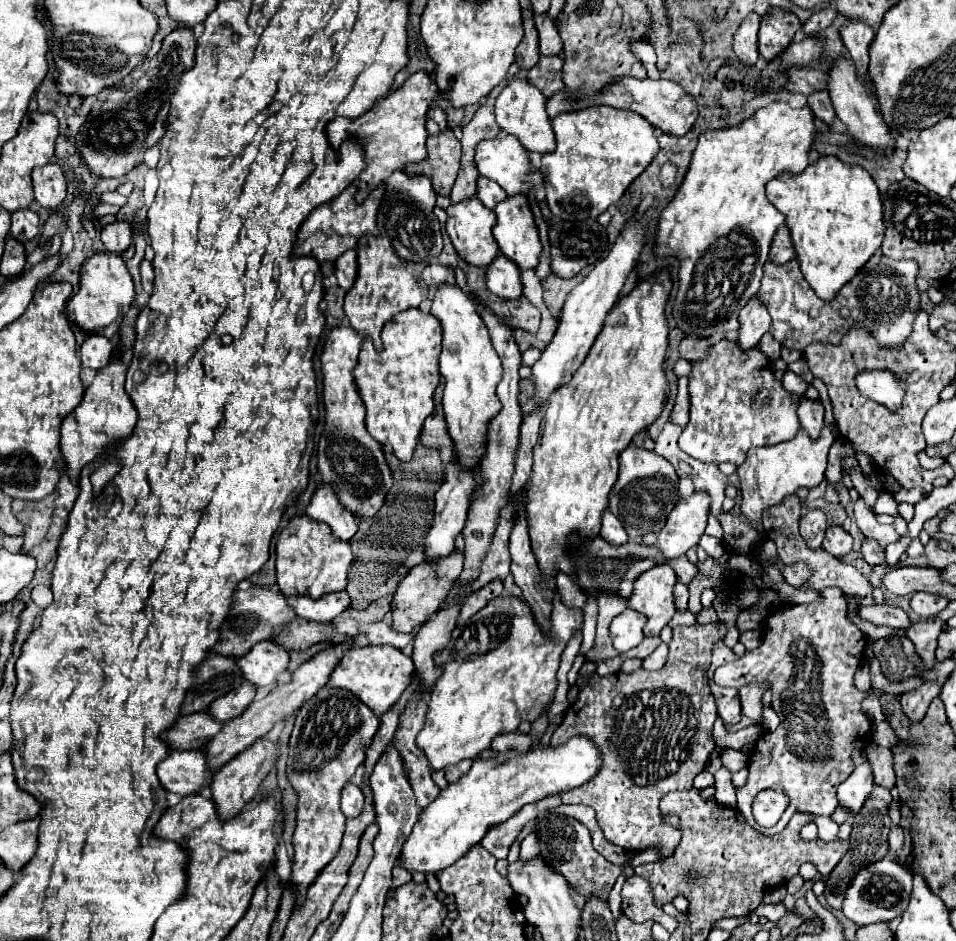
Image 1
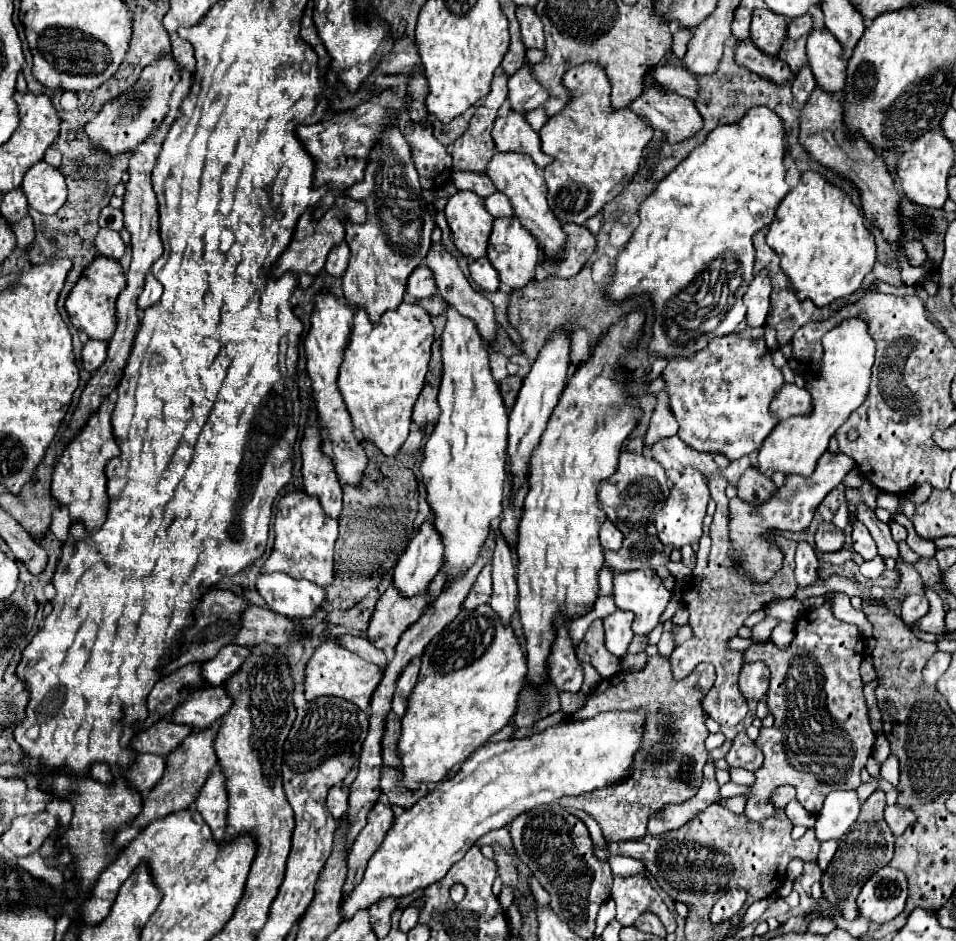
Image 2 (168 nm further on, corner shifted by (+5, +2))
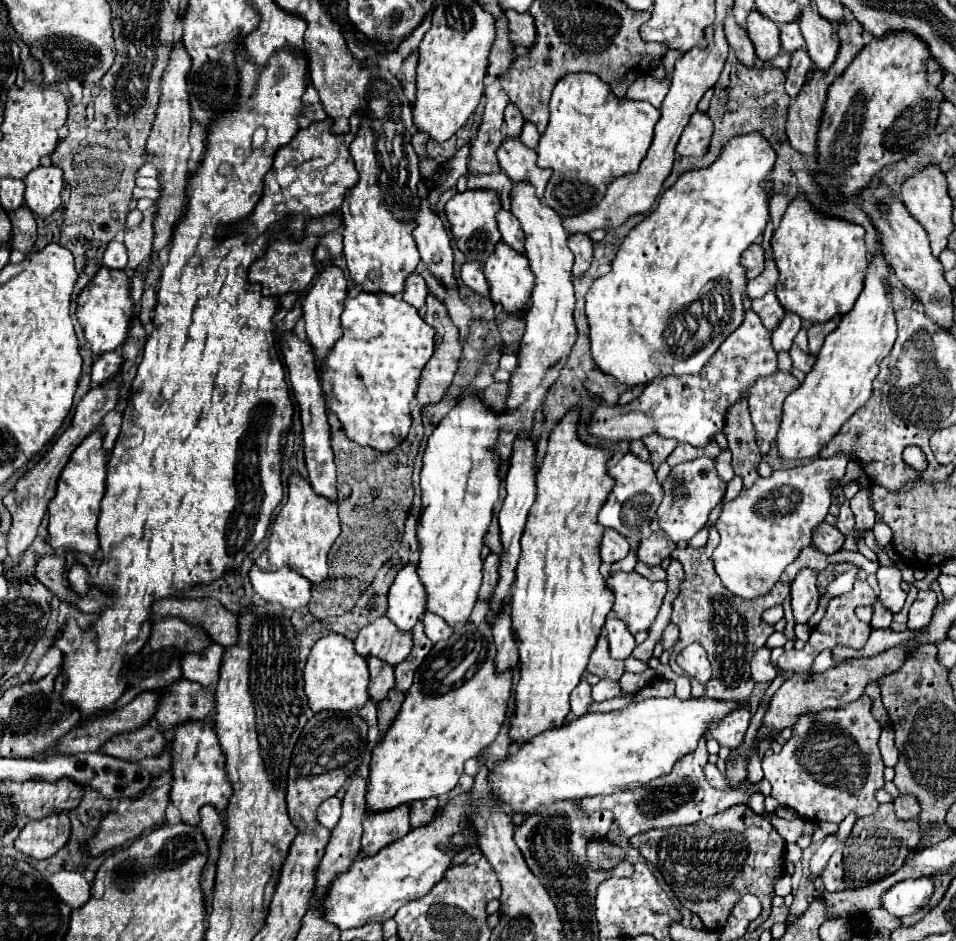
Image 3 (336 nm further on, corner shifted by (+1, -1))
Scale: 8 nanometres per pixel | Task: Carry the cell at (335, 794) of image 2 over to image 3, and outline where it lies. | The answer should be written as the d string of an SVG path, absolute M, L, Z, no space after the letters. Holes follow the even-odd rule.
M329 797L327 801L323 801L317 809L317 819L321 821L321 825L325 825L327 829L333 829L339 821L339 813L341 813L341 799L339 797Z

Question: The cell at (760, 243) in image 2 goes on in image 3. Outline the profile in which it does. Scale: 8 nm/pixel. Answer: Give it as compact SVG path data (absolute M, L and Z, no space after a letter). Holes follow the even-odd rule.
M761 243L751 245L743 253L743 265L747 267L747 279L755 279L763 271L763 263L765 263L765 253L763 253Z

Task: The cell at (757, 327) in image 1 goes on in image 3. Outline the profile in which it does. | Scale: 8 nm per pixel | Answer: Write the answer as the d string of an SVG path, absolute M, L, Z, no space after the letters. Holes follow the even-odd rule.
M763 235L763 249L765 249L765 271L747 283L747 297L751 301L765 297L769 291L775 289L775 281L779 281L779 269L773 261L771 251L771 235Z

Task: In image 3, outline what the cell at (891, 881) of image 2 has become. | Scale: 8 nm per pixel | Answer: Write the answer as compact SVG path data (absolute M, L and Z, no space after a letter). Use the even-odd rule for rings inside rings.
M927 877L899 881L883 893L881 909L885 909L889 915L905 917L927 905L931 893L933 893L933 881Z

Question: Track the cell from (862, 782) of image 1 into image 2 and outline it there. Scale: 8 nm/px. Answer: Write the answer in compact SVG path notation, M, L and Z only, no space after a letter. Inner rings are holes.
M835 790L825 798L825 804L815 820L815 836L819 842L839 840L859 816L861 804L855 790Z

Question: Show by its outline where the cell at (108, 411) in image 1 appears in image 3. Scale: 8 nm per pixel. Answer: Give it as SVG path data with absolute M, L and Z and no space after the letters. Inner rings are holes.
M93 431L71 455L57 483L57 493L49 503L49 535L53 549L79 549L91 557L99 555L99 537L95 531L99 519L99 505L105 493L105 463L107 451L103 447L103 433Z

